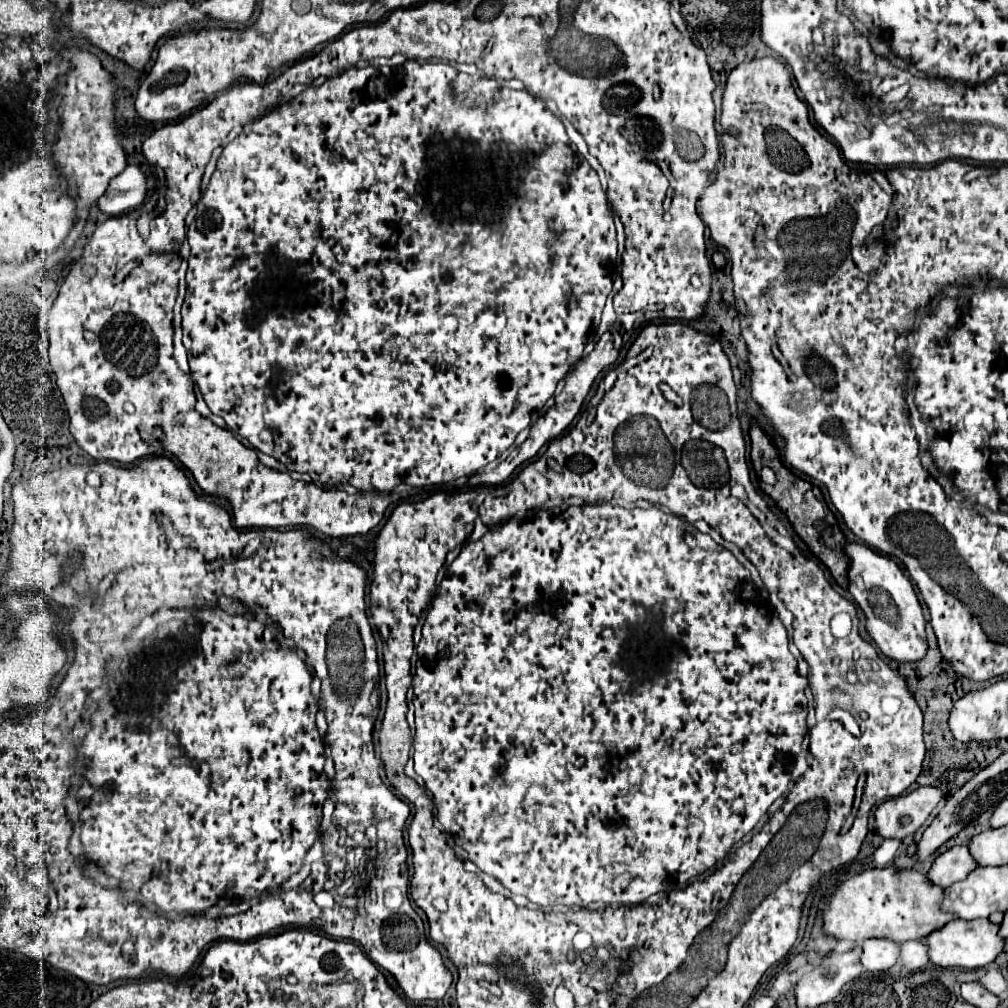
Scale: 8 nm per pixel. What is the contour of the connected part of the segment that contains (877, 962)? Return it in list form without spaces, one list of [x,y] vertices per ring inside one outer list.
[[[866,940],[862,944],[860,962],[870,972],[882,972],[896,964],[898,960],[898,944],[890,940]]]

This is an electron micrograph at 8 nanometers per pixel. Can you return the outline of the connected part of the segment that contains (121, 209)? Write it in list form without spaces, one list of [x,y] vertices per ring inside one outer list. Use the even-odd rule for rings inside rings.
[[[130,164],[122,174],[110,180],[106,194],[98,200],[98,208],[108,216],[118,216],[128,210],[140,208],[146,194],[148,194],[146,174],[138,166]]]

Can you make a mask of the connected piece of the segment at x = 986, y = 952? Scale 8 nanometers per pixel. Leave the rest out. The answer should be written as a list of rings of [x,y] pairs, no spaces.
[[[978,918],[974,922],[966,922],[966,920],[950,920],[944,928],[928,934],[928,938],[924,940],[928,954],[930,954],[930,962],[942,968],[966,968],[966,970],[974,970],[974,968],[984,968],[986,964],[994,962],[994,958],[1000,954],[1004,940],[998,936],[998,926],[990,924],[984,918]]]

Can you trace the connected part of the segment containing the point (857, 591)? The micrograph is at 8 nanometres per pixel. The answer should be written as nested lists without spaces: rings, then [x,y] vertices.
[[[846,542],[844,554],[848,558],[848,592],[864,610],[868,618],[868,634],[878,644],[880,652],[898,662],[918,662],[920,658],[924,658],[928,644],[922,606],[916,598],[914,586],[898,568],[898,564],[892,558],[874,552],[862,542]]]

